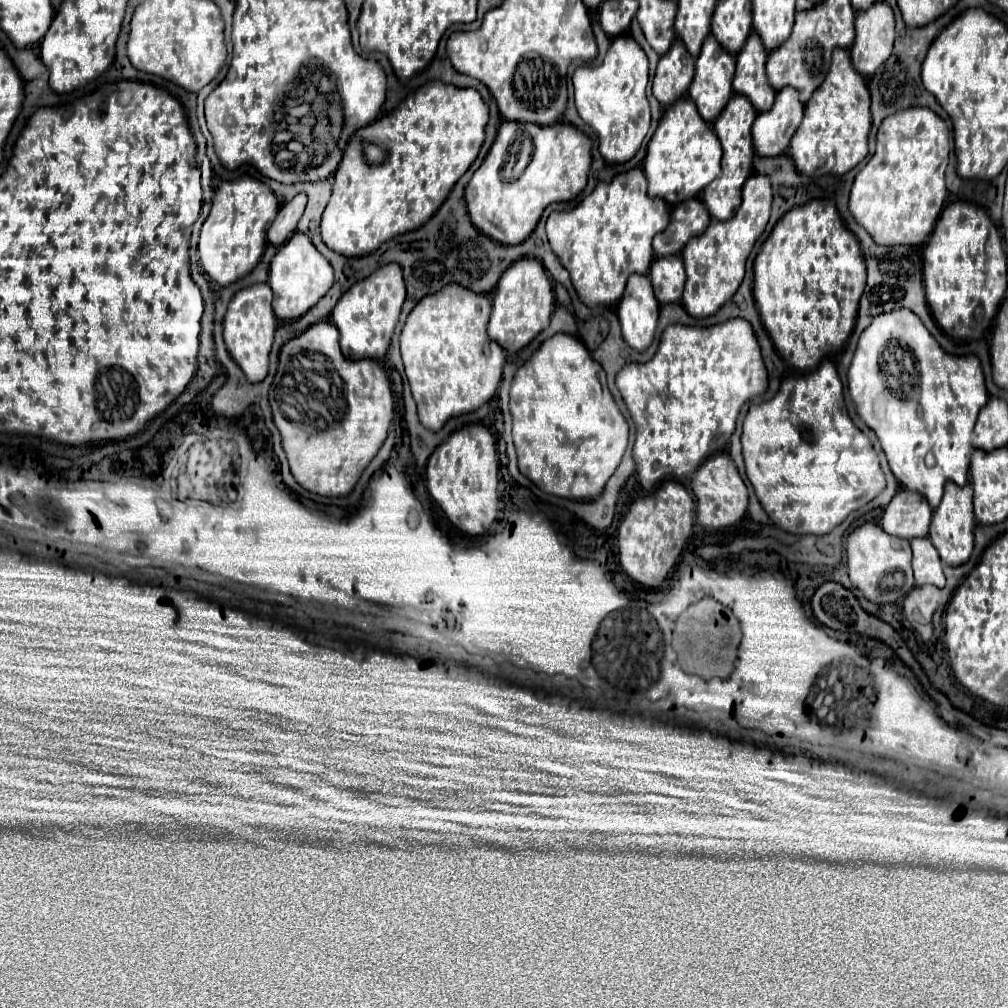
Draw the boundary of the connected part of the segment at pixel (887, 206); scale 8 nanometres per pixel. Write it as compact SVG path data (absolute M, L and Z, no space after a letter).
M914 107L892 113L886 117L876 135L876 151L872 159L860 169L850 191L850 213L852 217L872 235L878 245L920 245L934 229L934 221L946 203L946 181L944 171L950 153L946 121L932 109Z

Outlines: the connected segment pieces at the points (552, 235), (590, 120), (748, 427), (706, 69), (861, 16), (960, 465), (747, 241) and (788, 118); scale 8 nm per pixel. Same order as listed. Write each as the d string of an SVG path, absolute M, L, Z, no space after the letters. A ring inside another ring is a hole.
M634 167L626 173L618 173L610 183L598 183L596 189L580 205L574 207L574 211L552 211L546 221L546 233L550 247L570 273L578 299L588 307L616 305L624 293L628 277L632 273L646 273L650 269L654 261L654 233L666 229L668 219L668 203L662 201L662 197L652 197L648 193L648 177L640 167Z
M618 35L600 67L578 67L572 75L574 99L580 119L590 125L600 141L600 153L608 163L624 163L634 157L650 127L650 105L646 99L648 57L632 35Z
M824 359L816 369L804 375L788 377L774 399L749 408L742 431L742 453L746 475L764 511L774 525L794 535L830 533L852 511L872 501L886 487L878 453L864 429L860 429L846 411L842 381L830 359Z
M708 35L696 59L696 73L688 95L696 103L702 119L714 121L722 105L732 97L734 55L726 51L714 35Z
M876 1L856 13L856 41L850 57L860 75L870 77L892 53L894 15L886 1Z
M898 307L890 313L872 317L872 323L860 335L848 371L848 389L860 419L876 431L888 465L902 487L922 493L932 509L936 509L948 479L958 485L968 483L972 431L980 409L988 401L984 373L976 355L956 357L946 353L916 313ZM890 343L908 347L916 359L920 381L912 391L896 393L886 389L880 369L880 353Z
M752 173L742 187L742 205L736 211L736 215L730 221L712 221L702 235L692 237L686 243L686 247L682 249L682 259L686 265L688 279L682 303L694 317L708 317L716 313L734 295L744 277L744 267L752 251L752 245L768 223L770 205L772 205L770 177L762 173Z
M780 89L770 111L758 113L752 125L752 141L758 155L780 155L804 117L804 105L796 89Z

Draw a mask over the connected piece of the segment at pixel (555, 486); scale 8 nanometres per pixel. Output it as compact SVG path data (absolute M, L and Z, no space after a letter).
M556 333L532 353L532 357L514 375L510 411L514 419L512 435L518 451L518 469L526 477L530 477L542 491L558 497L588 501L602 493L606 481L616 471L624 455L628 423L610 395L604 367L590 355L578 337L570 333Z

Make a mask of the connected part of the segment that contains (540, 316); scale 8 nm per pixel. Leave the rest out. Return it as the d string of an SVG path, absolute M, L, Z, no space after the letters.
M520 257L514 261L500 277L494 299L492 299L492 317L488 323L488 333L496 339L504 349L518 351L528 345L542 329L548 327L550 315L554 311L554 295L550 277L544 265L532 257Z

